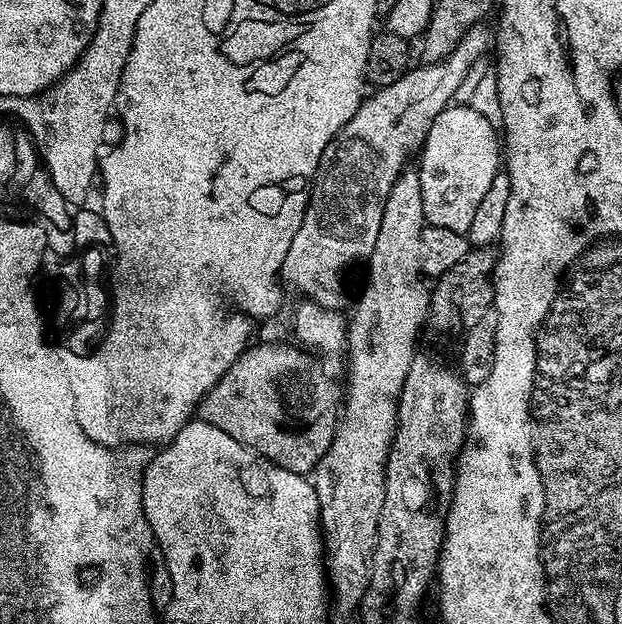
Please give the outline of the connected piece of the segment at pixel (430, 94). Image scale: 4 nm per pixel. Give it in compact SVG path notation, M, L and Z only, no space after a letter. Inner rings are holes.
M477 25L468 29L455 49L442 60L432 64L422 63L418 67L411 66L399 79L392 81L392 85L377 88L373 92L375 95L367 94L353 117L332 137L308 187L304 221L300 229L296 229L296 237L292 237L288 257L284 257L280 279L287 288L290 286L292 290L299 291L302 297L327 311L338 311L341 308L341 303L346 299L346 270L353 263L361 264L369 260L376 245L376 237L380 237L380 217L384 217L388 193L399 171L403 170L405 163L402 162L405 161L406 154L409 151L417 152L426 142L432 121L436 121L442 110L455 102L454 94L461 89L466 78L471 78L470 70L473 69L474 62L489 47L491 50L492 31L484 26L486 25Z

